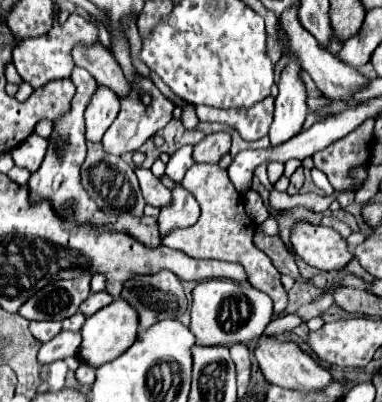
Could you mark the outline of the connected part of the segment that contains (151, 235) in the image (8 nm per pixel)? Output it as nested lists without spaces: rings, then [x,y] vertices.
[[[75,67],[71,73],[71,79],[77,87],[77,93],[73,97],[73,105],[71,111],[53,121],[55,131],[49,137],[49,147],[47,147],[47,155],[41,163],[41,167],[31,173],[29,177],[29,189],[33,199],[49,199],[53,203],[53,207],[57,207],[57,211],[61,211],[61,215],[65,215],[65,219],[77,219],[77,223],[93,223],[97,227],[113,227],[115,231],[127,231],[133,237],[141,239],[141,243],[155,247],[159,245],[159,227],[157,227],[157,219],[153,217],[135,217],[135,215],[105,215],[103,211],[99,211],[95,207],[95,203],[89,199],[87,191],[81,185],[79,179],[79,167],[85,161],[85,153],[87,153],[87,145],[85,145],[85,121],[83,121],[83,111],[89,103],[89,97],[93,95],[97,81],[81,67]]]

